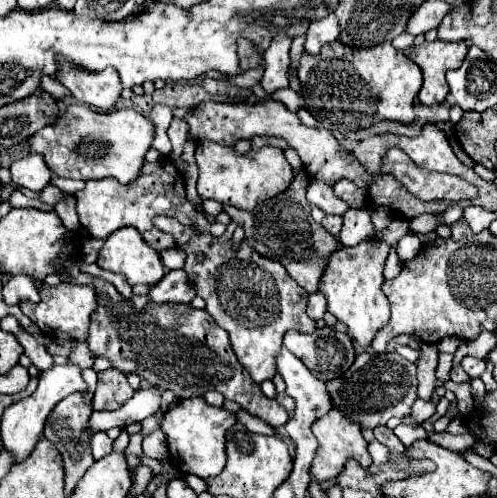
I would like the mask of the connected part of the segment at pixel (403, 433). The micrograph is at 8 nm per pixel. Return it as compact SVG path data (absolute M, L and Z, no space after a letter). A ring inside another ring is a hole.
M401 423L399 427L395 427L395 435L409 447L415 439L425 439L429 433L425 431L423 425L405 425L405 423Z

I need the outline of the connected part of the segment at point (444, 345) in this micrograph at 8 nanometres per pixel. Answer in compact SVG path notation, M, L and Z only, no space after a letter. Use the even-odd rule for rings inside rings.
M446 337L437 343L437 349L439 352L454 354L462 342L457 337Z

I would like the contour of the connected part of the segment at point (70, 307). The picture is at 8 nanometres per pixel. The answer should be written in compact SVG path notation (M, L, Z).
M43 283L39 289L41 301L39 303L21 303L21 311L39 325L39 329L51 337L51 339L75 339L75 341L85 341L89 335L89 319L91 313L97 307L95 299L95 289L89 285L71 285L71 283L61 283L57 287L49 287Z

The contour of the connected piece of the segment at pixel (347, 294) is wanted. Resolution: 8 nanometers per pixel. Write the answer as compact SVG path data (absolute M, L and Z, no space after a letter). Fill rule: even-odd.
M365 239L355 247L337 249L333 257L329 257L329 267L325 269L325 277L321 277L321 293L327 297L327 311L333 313L341 323L349 327L351 339L367 347L375 333L389 321L389 301L381 291L383 265L391 247L377 239Z

